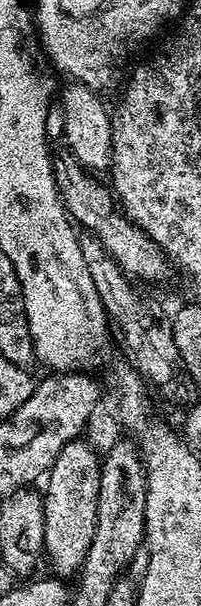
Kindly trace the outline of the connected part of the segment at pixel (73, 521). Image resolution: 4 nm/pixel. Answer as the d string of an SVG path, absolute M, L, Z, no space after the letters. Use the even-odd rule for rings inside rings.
M76 440L65 444L46 475L47 490L43 494L43 511L45 512L45 540L43 548L46 561L51 561L51 566L60 579L67 580L78 575L83 569L83 561L89 552L89 544L93 544L93 532L97 528L97 496L99 495L99 467L100 455L86 440Z

